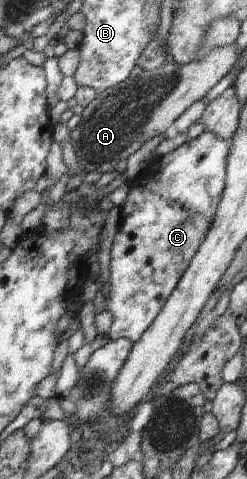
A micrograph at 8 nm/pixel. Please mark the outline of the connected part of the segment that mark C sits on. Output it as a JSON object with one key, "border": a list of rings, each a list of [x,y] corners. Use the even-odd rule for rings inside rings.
{"border":[[[203,132],[168,155],[151,159],[147,168],[131,181],[128,197],[120,211],[120,227],[110,251],[110,291],[103,302],[104,311],[110,312],[113,317],[107,333],[109,340],[126,338],[136,342],[162,311],[214,222],[222,193],[226,188],[228,153],[229,144],[226,141],[212,133]]]}

